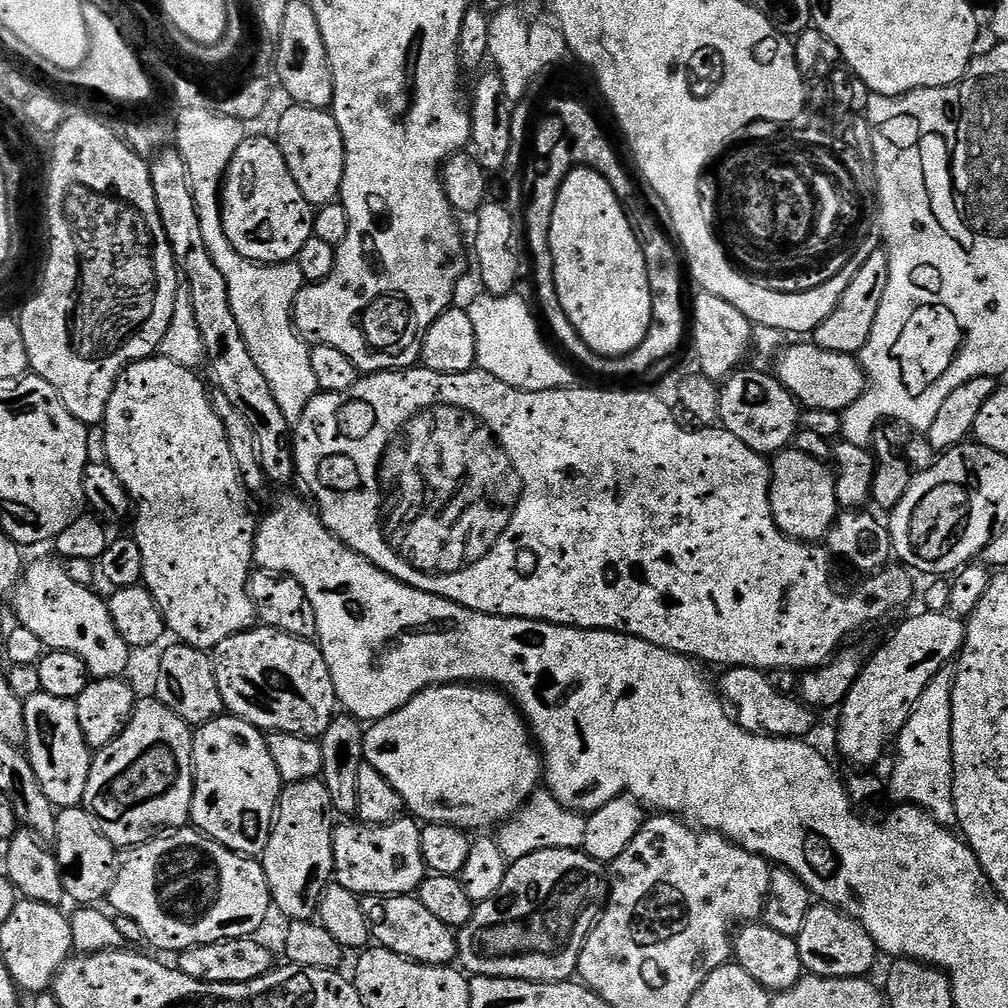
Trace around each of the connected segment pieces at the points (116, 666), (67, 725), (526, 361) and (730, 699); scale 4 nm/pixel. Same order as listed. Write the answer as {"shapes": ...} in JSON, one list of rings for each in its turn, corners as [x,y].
{"shapes":[[[[59,559],[36,560],[27,565],[19,584],[11,593],[12,608],[16,611],[15,623],[38,634],[45,649],[69,652],[86,662],[89,677],[105,680],[120,678],[128,668],[128,643],[118,634],[114,618],[110,618],[108,601],[102,595],[83,588]]],[[[45,692],[35,693],[24,700],[26,720],[26,755],[30,766],[34,766],[34,774],[38,774],[38,782],[42,782],[42,790],[46,790],[46,798],[61,808],[78,808],[83,805],[86,794],[86,782],[90,782],[93,749],[88,747],[86,738],[82,734],[82,726],[78,726],[78,710],[76,701],[66,698],[54,698],[54,694]]],[[[520,294],[507,296],[480,297],[467,305],[470,322],[474,322],[474,336],[478,342],[476,363],[479,371],[489,372],[498,382],[506,382],[506,386],[514,386],[527,392],[541,392],[555,388],[571,388],[572,372],[548,349],[532,312]]],[[[728,668],[725,673],[725,676],[718,680],[718,691],[726,701],[727,707],[734,713],[736,723],[743,726],[747,732],[755,732],[766,736],[804,738],[809,735],[807,732],[815,726],[817,713],[795,695],[787,696],[778,690],[774,690],[774,686],[770,686],[767,675],[761,669]]]]}

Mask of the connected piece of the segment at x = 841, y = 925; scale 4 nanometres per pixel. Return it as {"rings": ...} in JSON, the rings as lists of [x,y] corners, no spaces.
{"rings":[[[823,902],[817,903],[810,914],[806,914],[806,923],[802,925],[795,941],[801,965],[814,976],[864,978],[869,975],[868,971],[875,966],[876,956],[878,957],[876,943],[857,920]]]}

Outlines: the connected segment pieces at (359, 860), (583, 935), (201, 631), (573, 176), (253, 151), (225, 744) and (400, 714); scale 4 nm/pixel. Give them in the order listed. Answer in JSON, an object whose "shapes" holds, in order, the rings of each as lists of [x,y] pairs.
{"shapes":[[[[401,818],[391,820],[389,824],[364,827],[356,822],[340,823],[335,825],[332,834],[335,883],[346,886],[346,890],[358,897],[407,896],[419,889],[426,869],[420,841],[421,825],[415,819]]],[[[567,848],[566,850],[538,850],[521,860],[513,860],[507,865],[507,872],[502,881],[502,886],[498,892],[485,901],[475,905],[470,922],[465,928],[458,932],[458,964],[465,973],[472,976],[493,976],[494,978],[514,978],[515,980],[529,980],[539,984],[553,984],[559,980],[572,980],[577,975],[576,967],[578,958],[584,949],[584,943],[589,934],[592,933],[593,926],[600,919],[600,913],[604,911],[604,906],[610,891],[609,881],[606,879],[605,865],[599,864],[597,860],[592,860],[582,850]]],[[[159,354],[149,356],[146,360],[135,360],[133,364],[124,369],[114,386],[114,394],[110,394],[102,431],[106,442],[107,464],[114,470],[114,474],[118,474],[122,486],[134,501],[134,520],[136,516],[134,538],[138,542],[138,550],[142,550],[143,587],[148,589],[148,593],[160,607],[167,631],[171,635],[173,632],[176,635],[173,637],[179,643],[188,644],[191,648],[215,650],[222,642],[226,642],[226,638],[239,632],[247,632],[257,623],[256,607],[248,593],[248,577],[254,571],[258,520],[257,517],[248,516],[249,493],[240,479],[240,472],[236,469],[236,463],[230,450],[230,442],[226,438],[226,430],[222,426],[222,418],[218,418],[212,405],[210,388],[207,388],[196,375],[197,373],[193,369],[178,366],[178,362],[170,362],[170,358]]],[[[576,166],[564,177],[562,186],[558,190],[558,202],[554,204],[554,218],[550,222],[550,250],[554,258],[554,282],[556,283],[558,302],[562,306],[562,310],[566,310],[566,318],[570,318],[570,322],[574,326],[574,330],[578,330],[582,342],[586,342],[586,346],[590,346],[593,354],[613,358],[629,356],[635,348],[642,346],[642,340],[646,338],[652,321],[652,287],[648,281],[648,267],[644,261],[644,250],[640,240],[636,237],[636,232],[632,229],[628,215],[624,213],[620,200],[614,194],[610,182],[606,182],[606,178],[594,169]]],[[[271,135],[245,138],[226,170],[220,189],[220,217],[230,246],[234,246],[242,258],[256,264],[287,264],[295,261],[302,246],[313,236],[313,215],[314,205],[302,198],[302,190],[298,190],[298,182],[294,182],[294,174],[290,174],[290,166],[286,166],[286,158],[282,158],[275,139]]],[[[221,714],[215,720],[199,725],[192,738],[192,775],[191,823],[222,846],[241,852],[243,856],[259,857],[272,833],[282,787],[274,758],[270,758],[265,733],[250,722],[239,720],[231,714]]],[[[437,684],[422,690],[414,698],[410,698],[410,702],[406,702],[406,706],[394,710],[394,714],[390,714],[386,718],[375,721],[365,731],[364,758],[367,764],[374,766],[374,770],[378,770],[378,774],[382,774],[382,778],[386,778],[386,782],[390,782],[390,786],[394,786],[394,790],[398,790],[405,809],[417,821],[424,824],[449,824],[455,828],[465,830],[473,830],[472,828],[480,828],[476,830],[492,830],[488,828],[494,827],[493,829],[495,829],[497,826],[503,825],[527,804],[529,796],[537,791],[542,784],[542,757],[533,741],[531,731],[524,717],[521,716],[519,708],[504,695],[503,691],[492,686]]]]}

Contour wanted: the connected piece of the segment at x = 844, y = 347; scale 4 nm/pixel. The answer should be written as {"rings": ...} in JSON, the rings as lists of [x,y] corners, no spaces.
{"rings":[[[881,250],[870,254],[866,266],[858,270],[858,275],[850,286],[846,286],[846,294],[834,306],[834,314],[822,322],[814,333],[814,343],[822,350],[830,350],[834,354],[856,356],[866,346],[870,338],[870,330],[874,330],[874,318],[878,318],[878,306],[882,306],[882,294],[886,294],[886,282],[890,282],[890,262],[887,251]]]}

